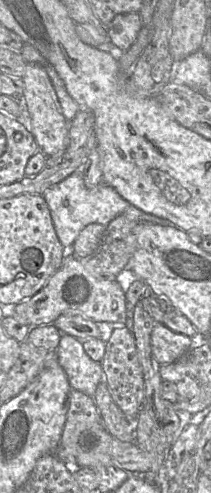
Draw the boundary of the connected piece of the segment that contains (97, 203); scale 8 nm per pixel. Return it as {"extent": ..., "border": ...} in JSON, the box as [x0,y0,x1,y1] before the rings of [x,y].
{"extent":[42,171,179,250],"border":[[[80,171],[72,173],[58,184],[47,189],[42,196],[48,205],[56,235],[65,250],[72,248],[78,234],[88,224],[97,223],[107,226],[111,220],[121,214],[137,223],[152,223],[179,228],[167,219],[144,213],[132,206],[109,185],[100,183],[94,188],[88,188]]]}

